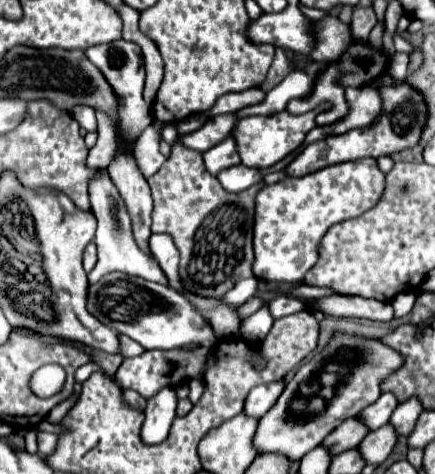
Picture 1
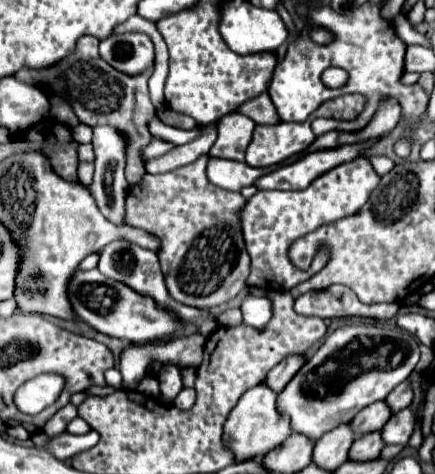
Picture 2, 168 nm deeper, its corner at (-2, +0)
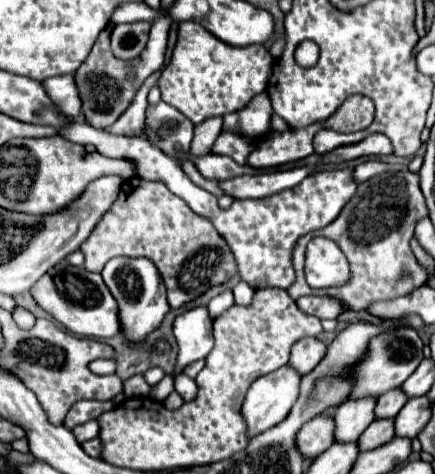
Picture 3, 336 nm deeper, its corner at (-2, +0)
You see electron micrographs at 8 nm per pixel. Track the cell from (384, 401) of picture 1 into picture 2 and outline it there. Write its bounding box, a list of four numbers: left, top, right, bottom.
[385,381,413,413]

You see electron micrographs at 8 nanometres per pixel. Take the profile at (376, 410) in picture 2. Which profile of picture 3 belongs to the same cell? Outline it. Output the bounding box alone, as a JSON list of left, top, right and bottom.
[375,389,407,419]

